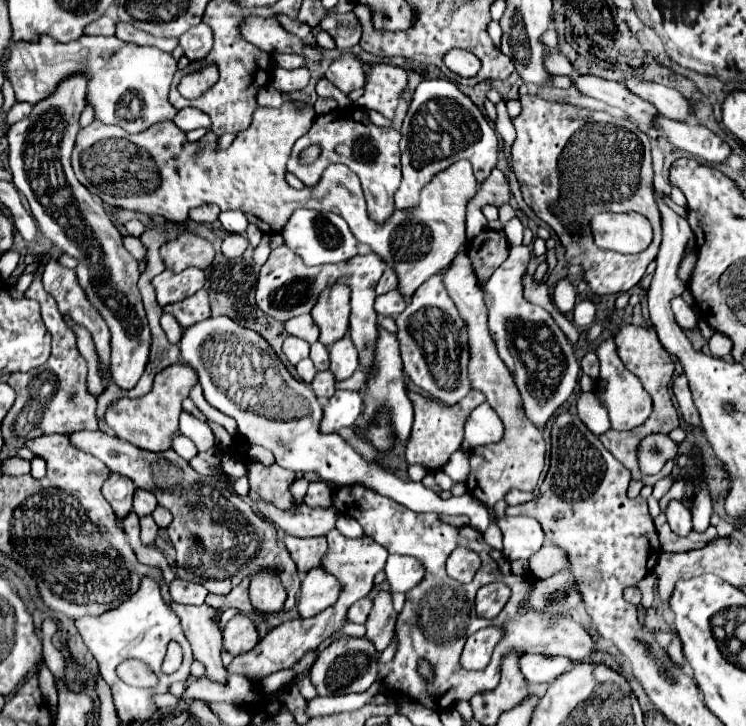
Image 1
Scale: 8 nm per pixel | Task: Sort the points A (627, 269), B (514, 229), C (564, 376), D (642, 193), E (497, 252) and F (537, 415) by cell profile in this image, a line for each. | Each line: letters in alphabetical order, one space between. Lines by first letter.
A D
B
C F
E

